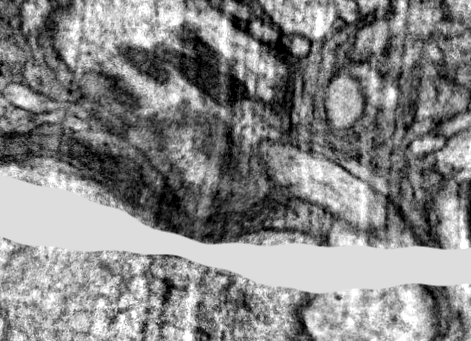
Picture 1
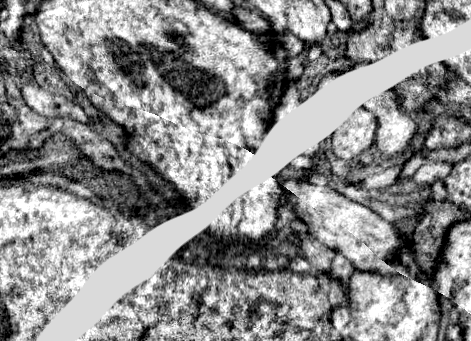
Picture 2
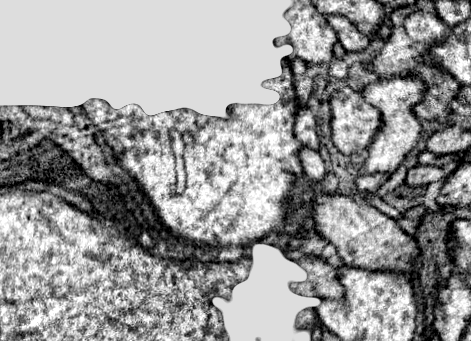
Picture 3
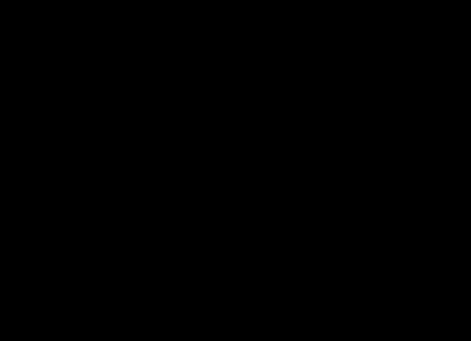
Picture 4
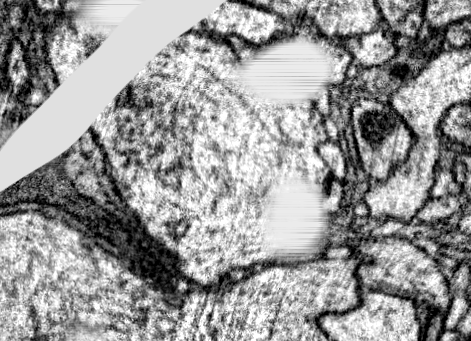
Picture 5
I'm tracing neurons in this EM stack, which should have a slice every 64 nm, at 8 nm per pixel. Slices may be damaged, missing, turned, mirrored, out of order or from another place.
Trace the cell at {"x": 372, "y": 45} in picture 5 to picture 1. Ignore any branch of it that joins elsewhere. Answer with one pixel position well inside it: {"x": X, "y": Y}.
{"x": 347, "y": 9}

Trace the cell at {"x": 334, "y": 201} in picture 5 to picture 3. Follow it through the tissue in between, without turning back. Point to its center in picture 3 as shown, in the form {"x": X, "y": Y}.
{"x": 314, "y": 166}

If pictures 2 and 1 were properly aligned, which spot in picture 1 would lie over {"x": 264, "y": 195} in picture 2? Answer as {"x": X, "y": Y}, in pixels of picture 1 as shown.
{"x": 254, "y": 167}

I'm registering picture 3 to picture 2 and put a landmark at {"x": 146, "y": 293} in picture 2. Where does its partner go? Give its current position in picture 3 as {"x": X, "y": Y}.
{"x": 124, "y": 274}

